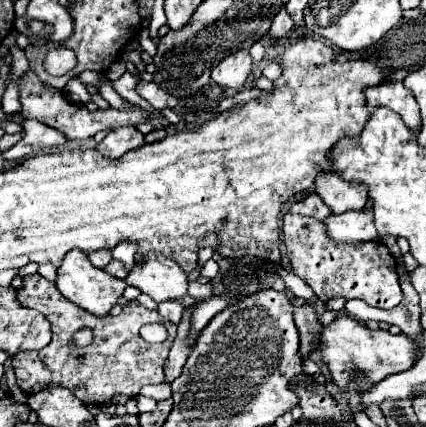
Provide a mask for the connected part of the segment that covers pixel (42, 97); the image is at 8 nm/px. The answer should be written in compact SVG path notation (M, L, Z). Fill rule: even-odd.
M28 69L20 77L18 91L20 91L22 109L16 115L20 115L24 121L26 119L36 119L36 121L60 131L68 139L88 139L88 137L94 137L98 131L114 129L114 127L120 127L120 125L138 125L138 123L148 121L148 117L150 117L150 111L144 111L144 109L132 109L132 111L116 111L116 109L100 111L98 109L98 111L90 113L86 107L78 107L74 103L68 103L58 89L46 89L32 69Z

